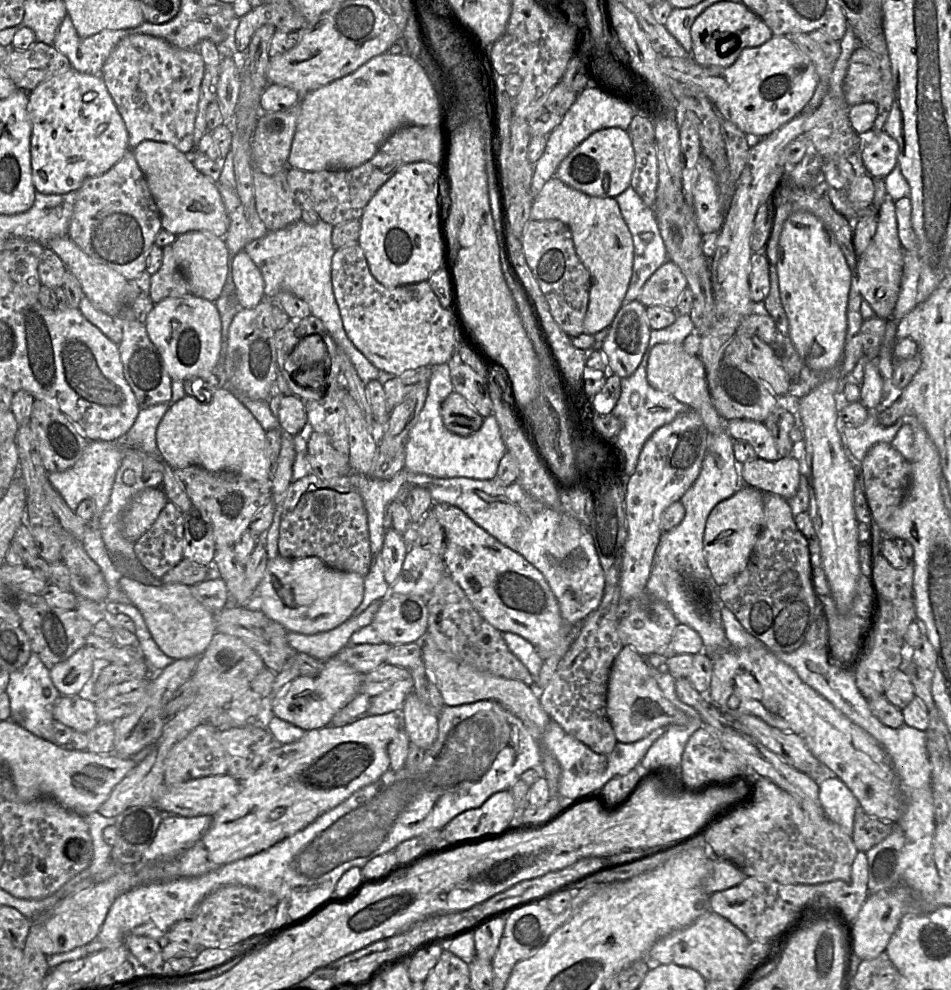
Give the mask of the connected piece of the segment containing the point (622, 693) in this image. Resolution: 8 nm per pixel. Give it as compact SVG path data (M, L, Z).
M623 645L611 667L606 709L616 739L621 743L634 743L660 727L687 722L687 716L662 694L650 674L647 659L628 645Z

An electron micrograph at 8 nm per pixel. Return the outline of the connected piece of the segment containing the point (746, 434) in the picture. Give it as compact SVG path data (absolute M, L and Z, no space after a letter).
M735 419L726 422L726 430L733 440L748 442L759 458L775 461L780 458L774 439L763 422Z

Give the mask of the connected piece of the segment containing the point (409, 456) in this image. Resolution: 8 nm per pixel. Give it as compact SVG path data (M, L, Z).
M451 363L439 364L432 369L425 404L406 443L405 469L438 478L494 479L499 462L508 451L502 439L496 417L493 414L484 417L481 428L469 436L460 436L452 433L443 423L441 406L453 392L451 365Z

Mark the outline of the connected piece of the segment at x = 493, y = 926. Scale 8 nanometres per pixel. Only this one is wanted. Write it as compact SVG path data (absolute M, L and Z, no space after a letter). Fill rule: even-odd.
M506 910L487 919L474 932L475 957L480 960L492 961L499 941L503 934L506 916L513 910Z

